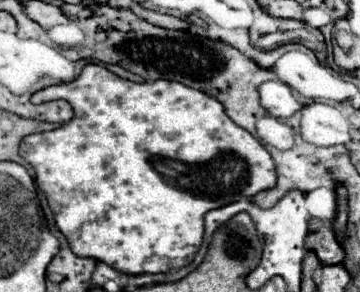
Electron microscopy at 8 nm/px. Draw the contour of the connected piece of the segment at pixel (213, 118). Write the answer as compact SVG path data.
M86 64L82 68L82 74L76 80L72 80L68 84L44 88L36 94L38 96L54 96L54 100L62 99L70 102L74 108L74 118L68 124L64 124L52 132L26 136L26 140L22 140L22 144L20 144L20 156L24 160L28 160L28 164L32 164L32 168L36 172L36 184L46 194L48 204L54 212L56 226L66 236L66 240L70 242L70 248L74 248L74 254L76 256L90 256L94 260L102 260L104 264L118 268L118 272L130 272L130 276L136 276L138 272L162 274L162 272L170 272L172 268L182 268L182 266L190 264L192 258L196 256L200 244L202 244L204 214L206 212L210 212L214 208L222 208L222 206L232 204L236 200L252 200L258 192L270 190L276 184L276 170L274 170L274 162L272 162L268 150L248 130L234 124L226 116L222 104L216 98L210 98L210 96L202 94L200 90L188 88L180 82L156 80L156 82L136 84L136 82L118 78L116 74L112 74L110 70L106 70L100 64Z

